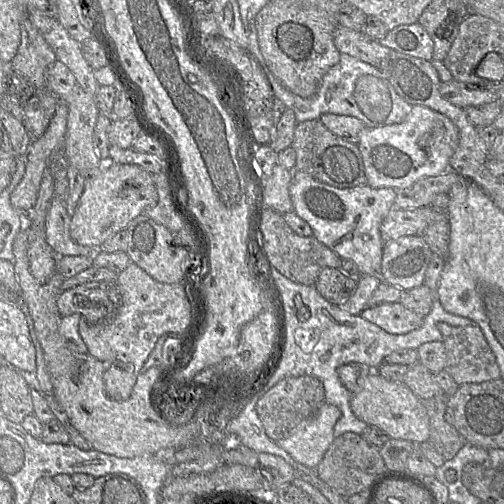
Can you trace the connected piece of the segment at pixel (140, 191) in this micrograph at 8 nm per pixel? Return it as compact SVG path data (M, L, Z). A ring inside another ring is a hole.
M106 164L87 177L71 217L70 236L82 246L99 248L109 237L125 229L135 217L154 207L158 198L152 173L134 164Z

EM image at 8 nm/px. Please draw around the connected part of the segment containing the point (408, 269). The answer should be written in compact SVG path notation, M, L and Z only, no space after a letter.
M420 235L403 236L384 244L381 282L409 290L424 284L433 252Z

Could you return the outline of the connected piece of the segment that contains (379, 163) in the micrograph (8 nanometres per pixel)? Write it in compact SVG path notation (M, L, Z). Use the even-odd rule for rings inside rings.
M414 105L399 124L365 127L357 146L362 155L367 185L399 190L422 178L439 176L448 171L458 141L459 130L447 116L428 107Z

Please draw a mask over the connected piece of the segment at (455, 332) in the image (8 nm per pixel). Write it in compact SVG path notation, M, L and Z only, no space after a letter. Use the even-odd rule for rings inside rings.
M440 322L438 329L445 338L443 342L446 350L444 371L448 372L459 386L500 378L501 373L496 357L479 325L456 327Z

